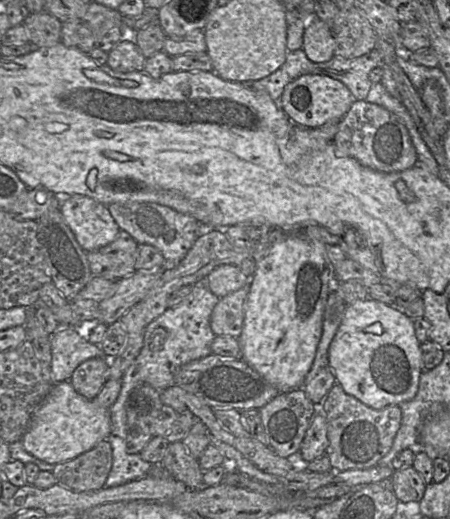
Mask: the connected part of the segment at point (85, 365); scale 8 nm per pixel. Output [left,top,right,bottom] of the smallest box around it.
[70,357,115,399]

